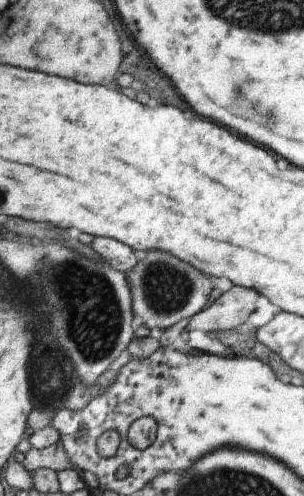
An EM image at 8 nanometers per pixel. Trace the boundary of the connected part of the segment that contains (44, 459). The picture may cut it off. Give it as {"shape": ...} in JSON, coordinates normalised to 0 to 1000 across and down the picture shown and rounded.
{"shape":[[[204,887],[164,903],[122,905],[105,901],[99,909],[82,913],[72,935],[99,950],[125,950],[132,944],[171,944],[184,950],[250,946]]]}

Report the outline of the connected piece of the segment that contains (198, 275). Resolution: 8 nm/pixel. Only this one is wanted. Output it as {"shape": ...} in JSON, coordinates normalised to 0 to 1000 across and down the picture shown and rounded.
{"shape":[[[520,504],[461,524],[434,548],[418,548],[418,558],[438,583],[444,633],[457,653],[484,657],[513,673],[599,649],[605,641],[635,643],[658,633],[711,585],[704,565],[658,548],[645,536],[605,528],[572,512]]]}

